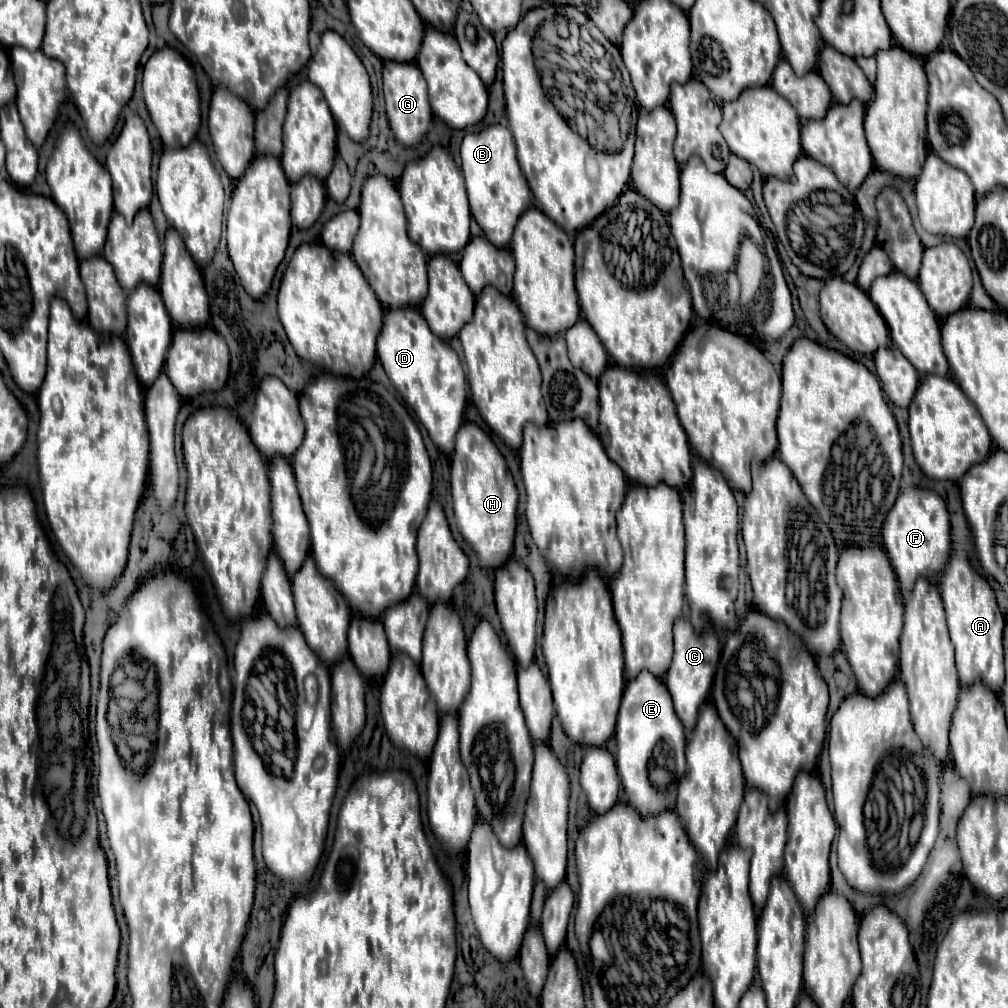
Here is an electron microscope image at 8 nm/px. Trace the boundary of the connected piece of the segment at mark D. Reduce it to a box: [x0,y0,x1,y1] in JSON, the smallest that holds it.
[376,307,466,455]

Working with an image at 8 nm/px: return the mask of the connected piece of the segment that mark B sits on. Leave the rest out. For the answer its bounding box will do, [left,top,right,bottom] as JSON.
[460,125,532,249]

